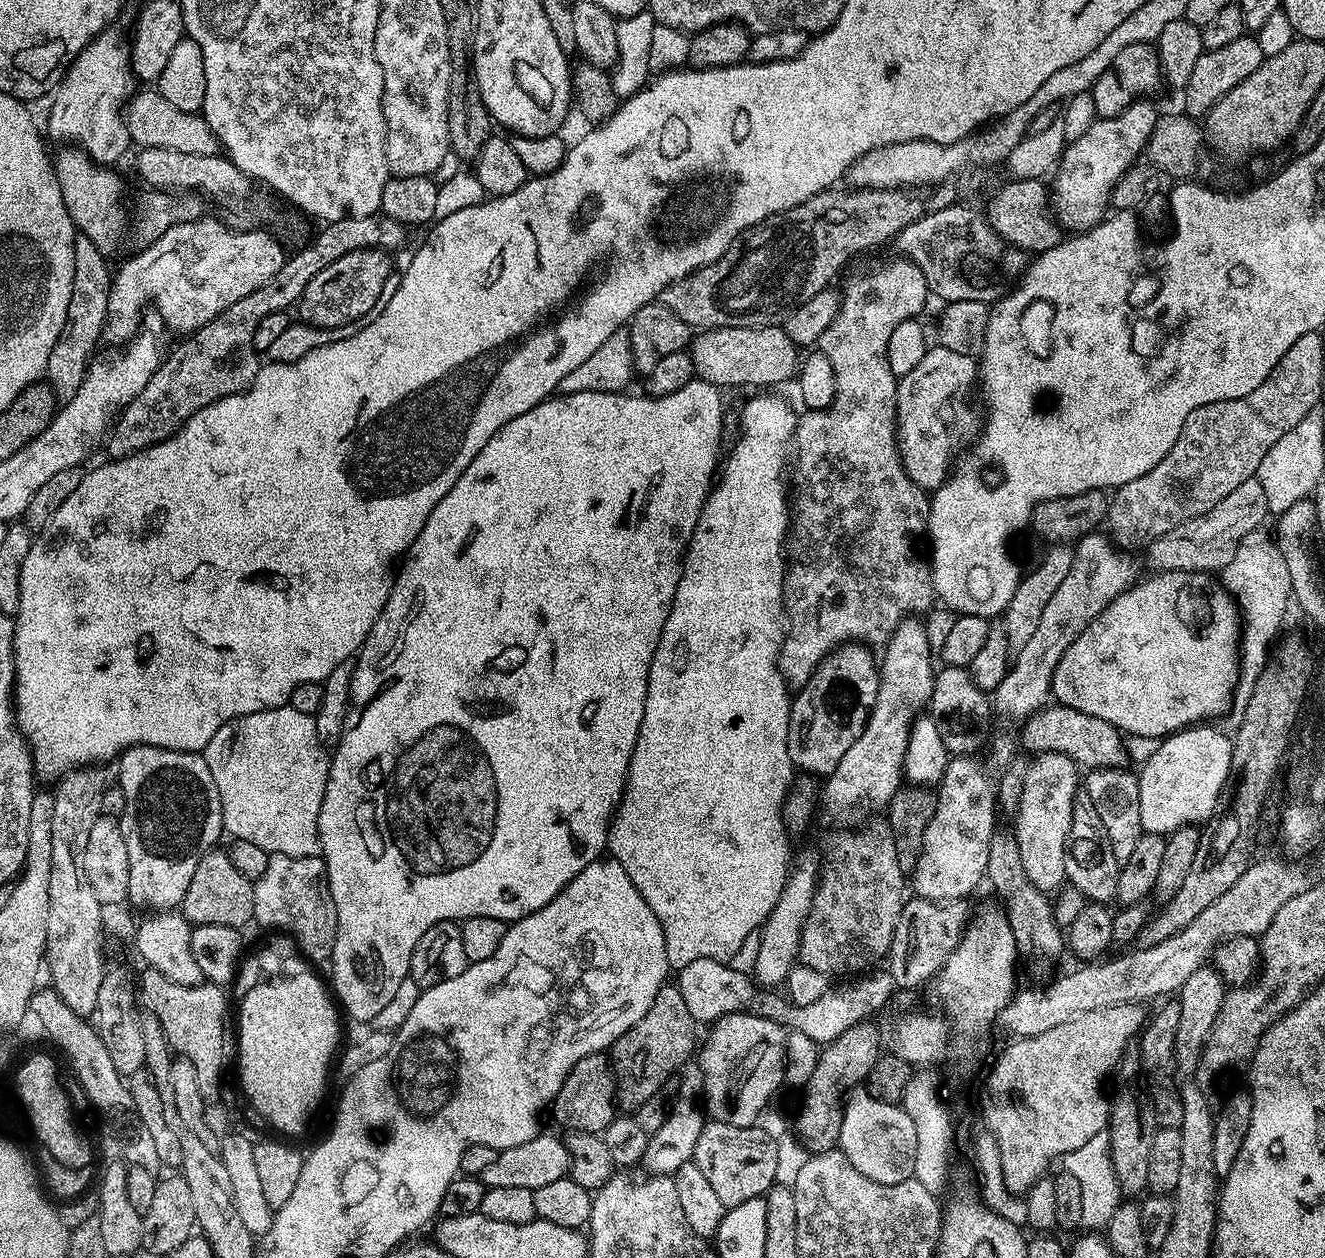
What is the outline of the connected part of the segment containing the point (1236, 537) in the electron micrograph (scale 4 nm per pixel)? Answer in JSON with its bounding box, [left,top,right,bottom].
[1146,478,1268,573]

